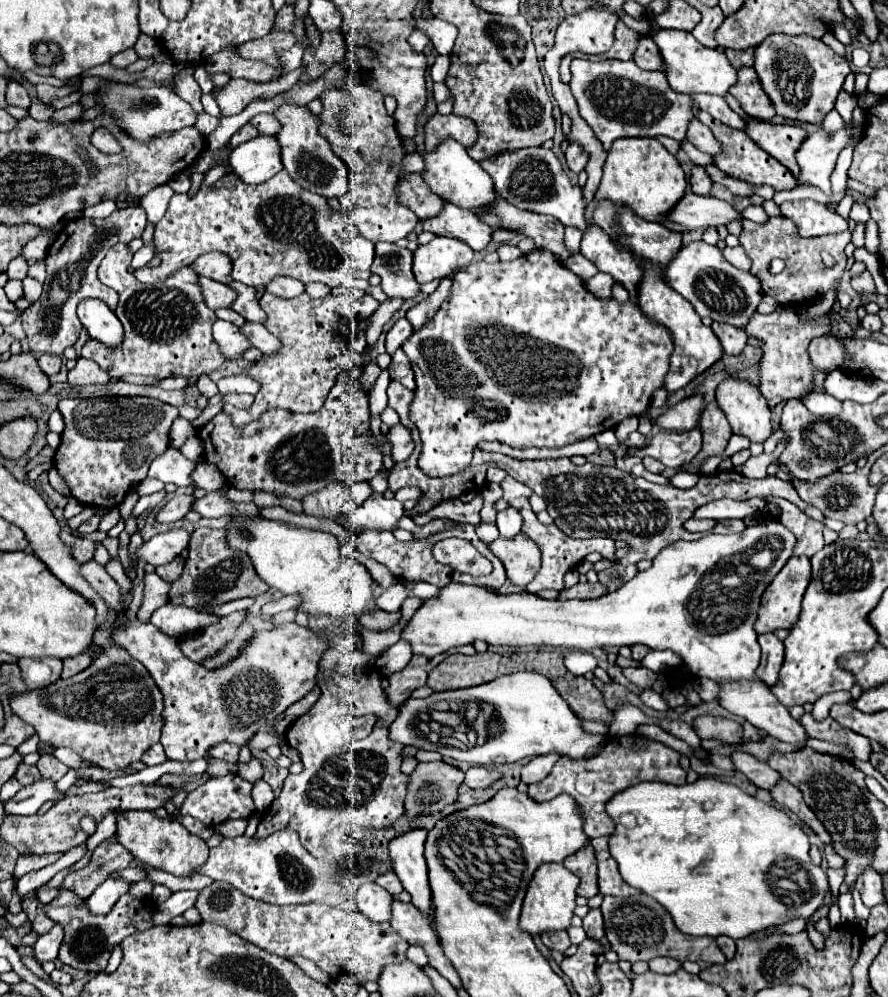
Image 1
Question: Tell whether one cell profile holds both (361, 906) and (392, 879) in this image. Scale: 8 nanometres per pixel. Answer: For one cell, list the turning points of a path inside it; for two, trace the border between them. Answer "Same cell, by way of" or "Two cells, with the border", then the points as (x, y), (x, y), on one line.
Two cells, with the border (375, 882), (376, 884), (378, 884), (378, 886), (384, 888), (384, 890), (387, 890), (393, 897)

